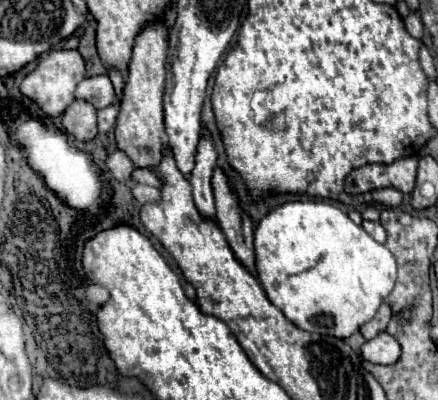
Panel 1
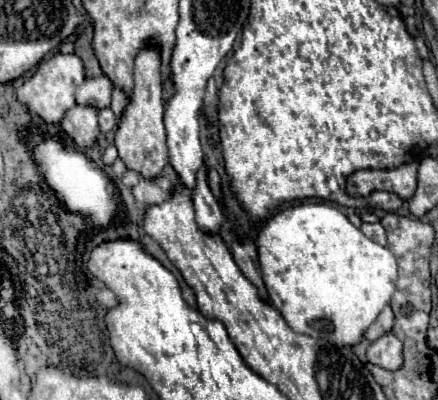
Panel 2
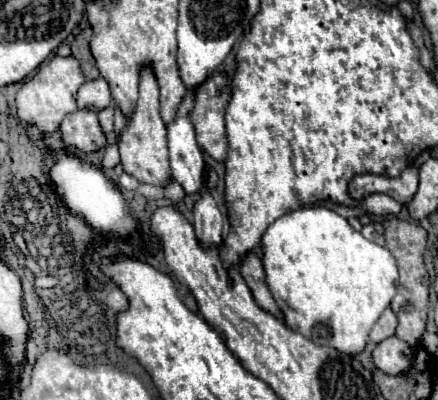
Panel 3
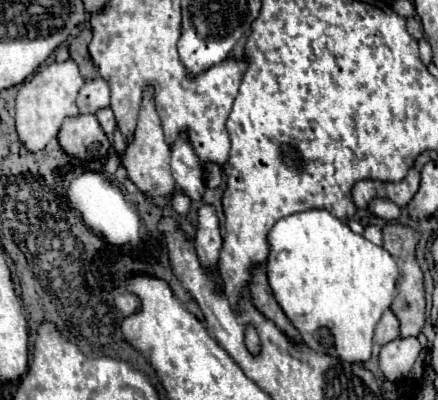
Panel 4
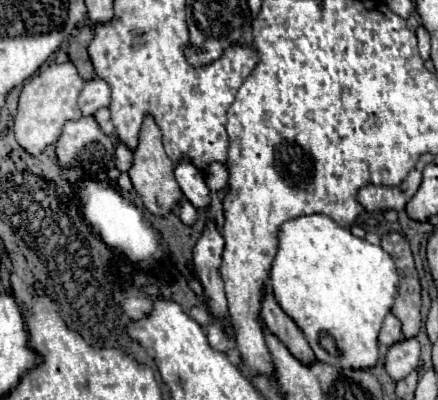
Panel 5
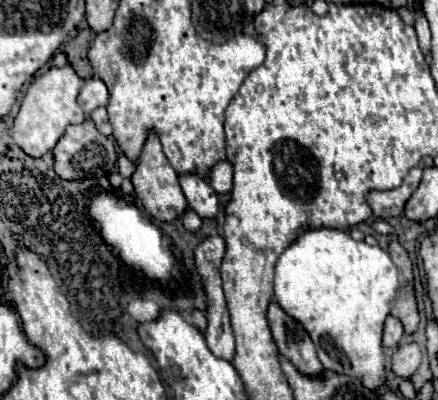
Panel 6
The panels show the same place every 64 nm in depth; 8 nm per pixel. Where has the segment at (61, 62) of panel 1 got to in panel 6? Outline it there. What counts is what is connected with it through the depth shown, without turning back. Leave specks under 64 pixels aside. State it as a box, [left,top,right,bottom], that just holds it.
[12,64,86,158]

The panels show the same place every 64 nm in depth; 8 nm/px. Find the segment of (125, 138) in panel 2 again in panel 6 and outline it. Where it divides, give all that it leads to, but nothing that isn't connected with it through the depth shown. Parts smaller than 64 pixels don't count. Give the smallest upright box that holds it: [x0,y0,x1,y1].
[130,132,188,222]

